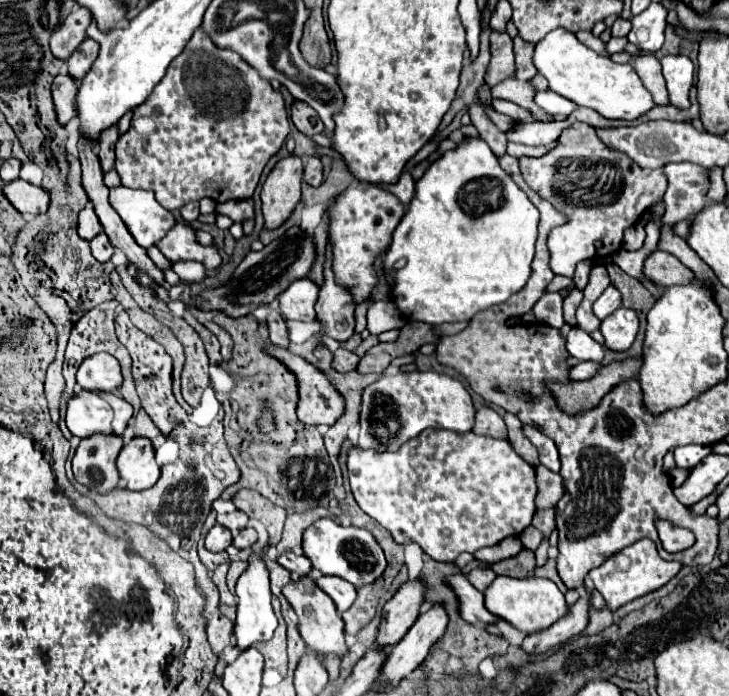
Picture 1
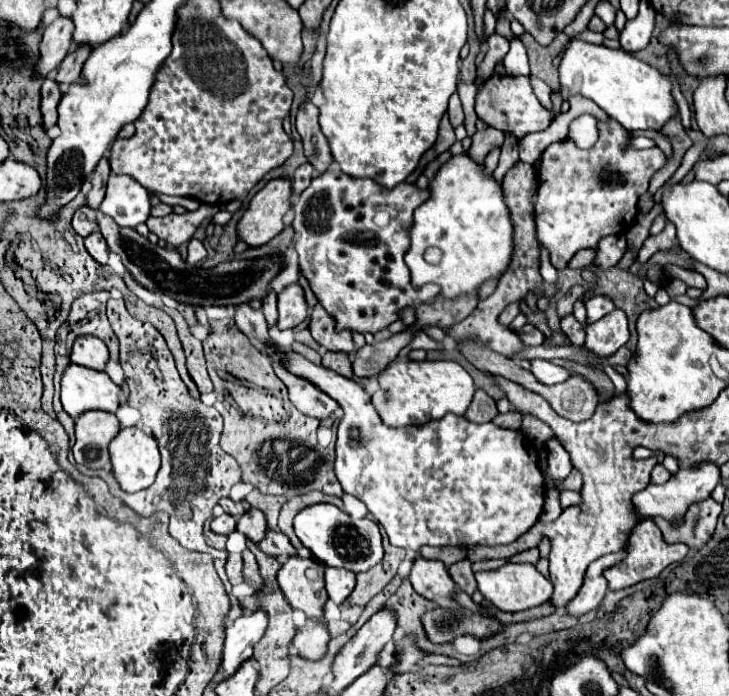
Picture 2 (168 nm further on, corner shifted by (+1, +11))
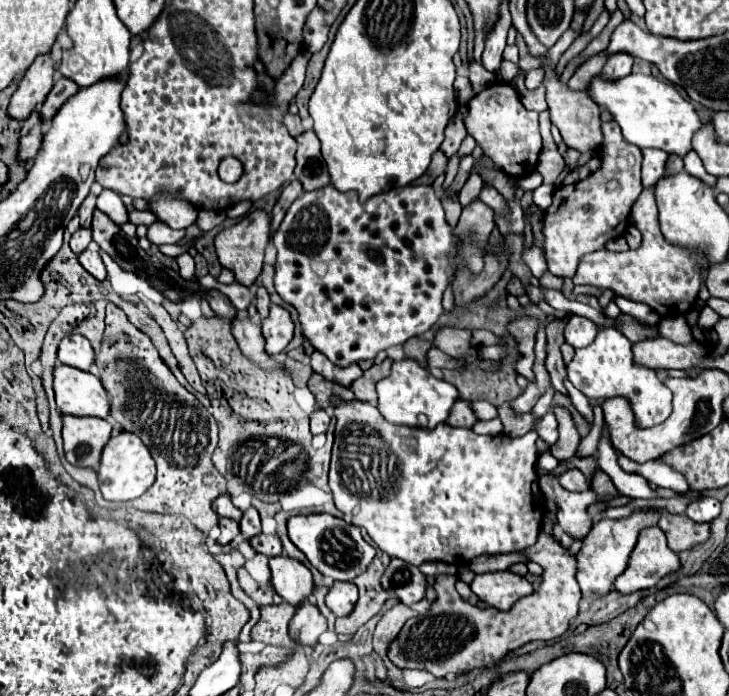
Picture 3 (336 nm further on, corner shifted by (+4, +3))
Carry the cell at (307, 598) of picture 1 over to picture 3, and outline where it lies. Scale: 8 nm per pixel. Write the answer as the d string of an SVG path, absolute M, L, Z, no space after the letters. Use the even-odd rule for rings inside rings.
M274 556L268 562L272 574L274 590L292 606L300 604L312 594L312 574L310 570L288 556Z

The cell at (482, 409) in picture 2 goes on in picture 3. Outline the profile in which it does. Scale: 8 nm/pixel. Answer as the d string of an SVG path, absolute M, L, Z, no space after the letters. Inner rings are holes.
M458 400L452 406L450 416L446 418L448 426L460 426L460 428L472 428L474 422L476 422L476 416L472 416L470 402L466 402L466 400Z

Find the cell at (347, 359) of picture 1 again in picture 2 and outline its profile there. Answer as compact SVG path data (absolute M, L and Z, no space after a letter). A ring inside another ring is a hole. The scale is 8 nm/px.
M325 352L323 354L323 366L335 370L337 374L345 376L345 378L353 378L353 370L351 370L351 360L347 354L343 352Z

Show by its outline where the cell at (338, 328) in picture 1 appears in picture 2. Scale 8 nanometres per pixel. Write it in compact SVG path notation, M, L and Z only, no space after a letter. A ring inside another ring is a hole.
M315 304L311 310L309 330L311 330L311 336L321 346L325 346L327 350L341 350L347 354L353 350L351 332L349 330L337 330L333 316L329 316L321 304Z

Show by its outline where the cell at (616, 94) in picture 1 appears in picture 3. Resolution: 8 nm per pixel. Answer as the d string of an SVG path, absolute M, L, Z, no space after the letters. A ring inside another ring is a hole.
M630 74L616 82L604 82L602 76L594 78L588 94L620 124L624 138L638 148L660 148L668 154L684 158L692 150L692 136L704 126L690 102L686 102L678 90L654 76Z

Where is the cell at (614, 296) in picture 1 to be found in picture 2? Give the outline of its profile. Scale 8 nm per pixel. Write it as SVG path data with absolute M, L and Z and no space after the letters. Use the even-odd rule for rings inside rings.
M593 296L587 304L585 304L585 308L587 308L587 324L593 324L595 320L599 320L599 318L603 318L607 312L611 312L613 308L615 308L615 304L613 304L613 300L609 298L609 296Z

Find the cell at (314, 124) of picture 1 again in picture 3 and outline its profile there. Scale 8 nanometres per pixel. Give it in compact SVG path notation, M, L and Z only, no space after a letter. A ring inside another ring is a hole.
M308 130L302 136L298 136L296 142L296 180L300 180L304 190L318 190L328 186L328 170L324 168L324 160L320 156L320 142L316 140L316 134Z

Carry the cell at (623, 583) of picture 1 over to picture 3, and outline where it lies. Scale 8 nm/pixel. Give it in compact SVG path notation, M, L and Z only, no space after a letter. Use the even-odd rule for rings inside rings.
M650 526L650 528L644 528L640 534L638 534L638 542L630 554L630 560L628 560L628 566L624 570L624 574L620 574L616 578L616 590L620 594L632 594L632 592L638 592L638 590L646 590L646 588L652 588L656 586L656 582L660 578L664 578L666 574L670 572L676 572L676 564L680 564L678 560L678 554L672 552L666 544L666 536L664 532L658 528L658 526Z

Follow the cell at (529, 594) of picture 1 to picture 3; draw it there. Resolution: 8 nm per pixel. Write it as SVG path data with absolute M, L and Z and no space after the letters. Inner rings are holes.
M510 570L484 572L476 574L476 578L470 582L470 590L488 606L510 610L516 600L532 594L532 584Z

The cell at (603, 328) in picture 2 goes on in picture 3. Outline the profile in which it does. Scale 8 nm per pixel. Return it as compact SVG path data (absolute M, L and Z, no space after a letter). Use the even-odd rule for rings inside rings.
M602 328L588 348L578 348L566 370L568 380L590 400L604 402L616 396L628 398L638 428L662 424L672 414L672 392L656 372L634 362L632 342L622 332L616 332L616 328Z

